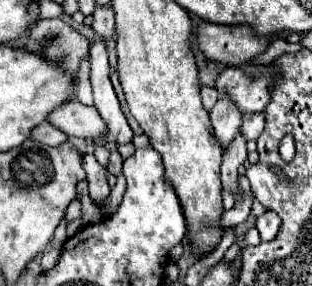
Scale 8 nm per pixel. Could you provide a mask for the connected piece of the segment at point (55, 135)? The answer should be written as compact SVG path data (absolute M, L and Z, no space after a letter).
M42 122L40 126L36 126L32 130L32 138L46 146L60 146L62 142L68 140L68 136L62 130L58 130L56 126L52 126L50 122Z

